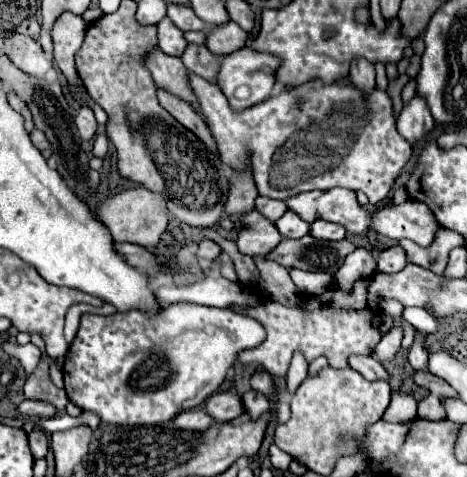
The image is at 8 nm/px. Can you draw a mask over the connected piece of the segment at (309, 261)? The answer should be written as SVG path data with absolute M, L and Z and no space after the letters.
M310 234L300 240L284 238L266 258L282 264L284 268L300 268L310 272L336 272L344 258L354 252L354 244L348 240L320 242Z

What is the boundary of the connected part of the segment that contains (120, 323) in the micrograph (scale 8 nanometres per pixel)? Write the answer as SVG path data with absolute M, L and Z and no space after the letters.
M190 302L170 304L152 316L140 310L118 312L112 316L82 314L78 334L64 360L64 389L76 406L96 412L106 424L162 424L184 410L202 406L226 380L226 372L236 364L238 354L256 348L264 338L266 330L248 314Z

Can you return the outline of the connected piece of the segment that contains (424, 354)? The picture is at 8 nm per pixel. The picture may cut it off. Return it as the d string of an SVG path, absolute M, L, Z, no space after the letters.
M414 328L414 344L408 352L408 362L414 370L426 370L426 362L428 362L428 350L424 348L424 338L426 334Z

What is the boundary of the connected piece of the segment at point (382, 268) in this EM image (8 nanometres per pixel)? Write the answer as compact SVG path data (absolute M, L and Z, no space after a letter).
M392 246L384 252L380 252L380 256L378 256L378 272L388 272L388 274L400 272L406 264L408 264L408 260L400 246Z

